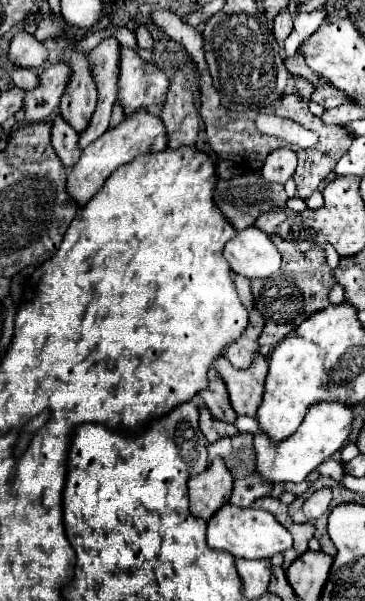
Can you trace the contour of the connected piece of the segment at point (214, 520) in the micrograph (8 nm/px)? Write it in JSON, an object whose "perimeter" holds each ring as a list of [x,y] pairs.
{"perimeter":[[[226,503],[208,519],[208,531],[206,541],[212,549],[222,549],[232,553],[236,559],[262,559],[272,557],[276,553],[282,553],[292,547],[292,535],[284,525],[276,521],[274,515],[262,509],[242,509],[236,505]]]}

